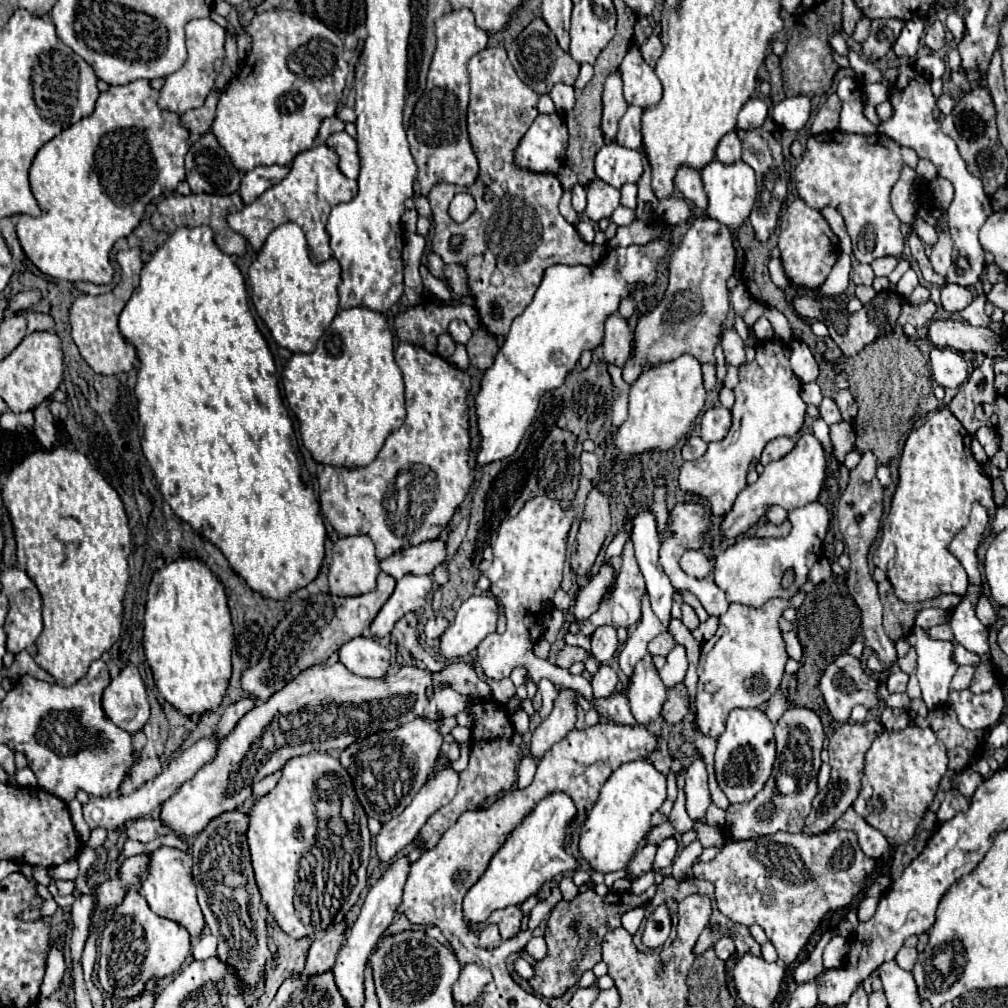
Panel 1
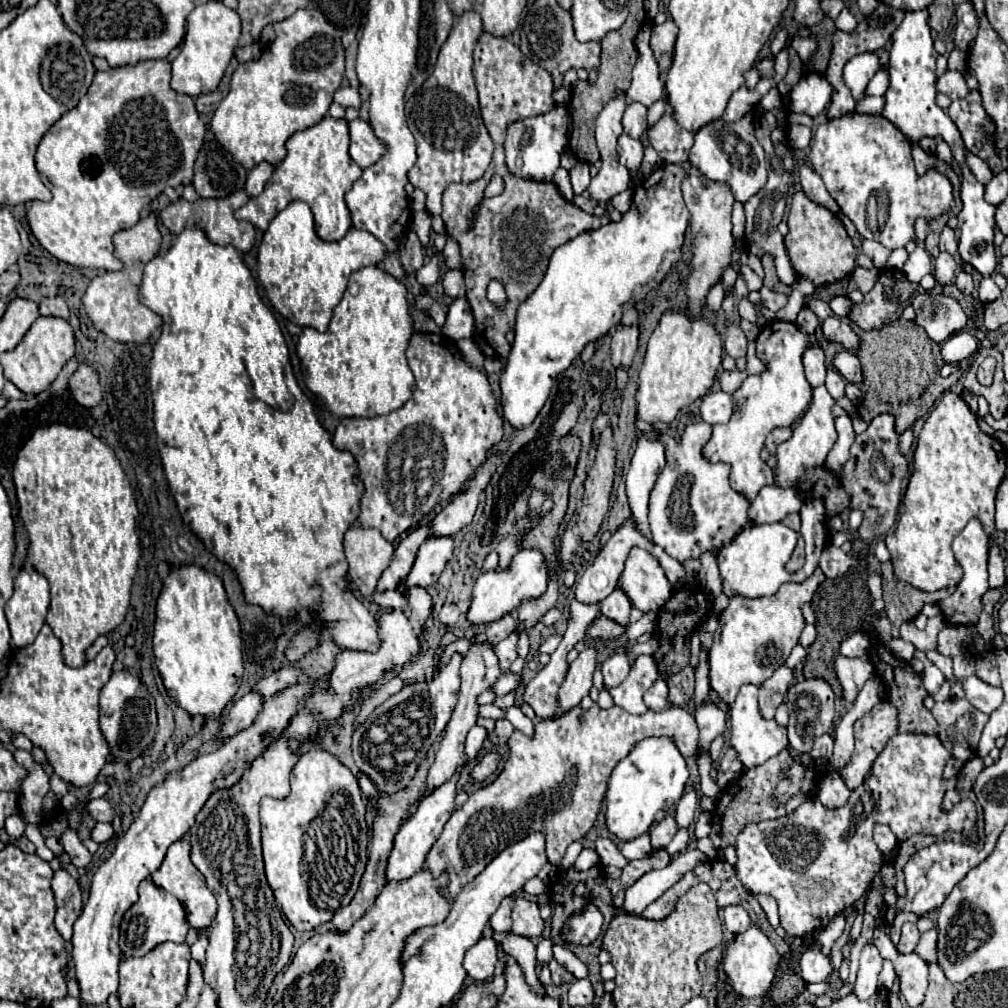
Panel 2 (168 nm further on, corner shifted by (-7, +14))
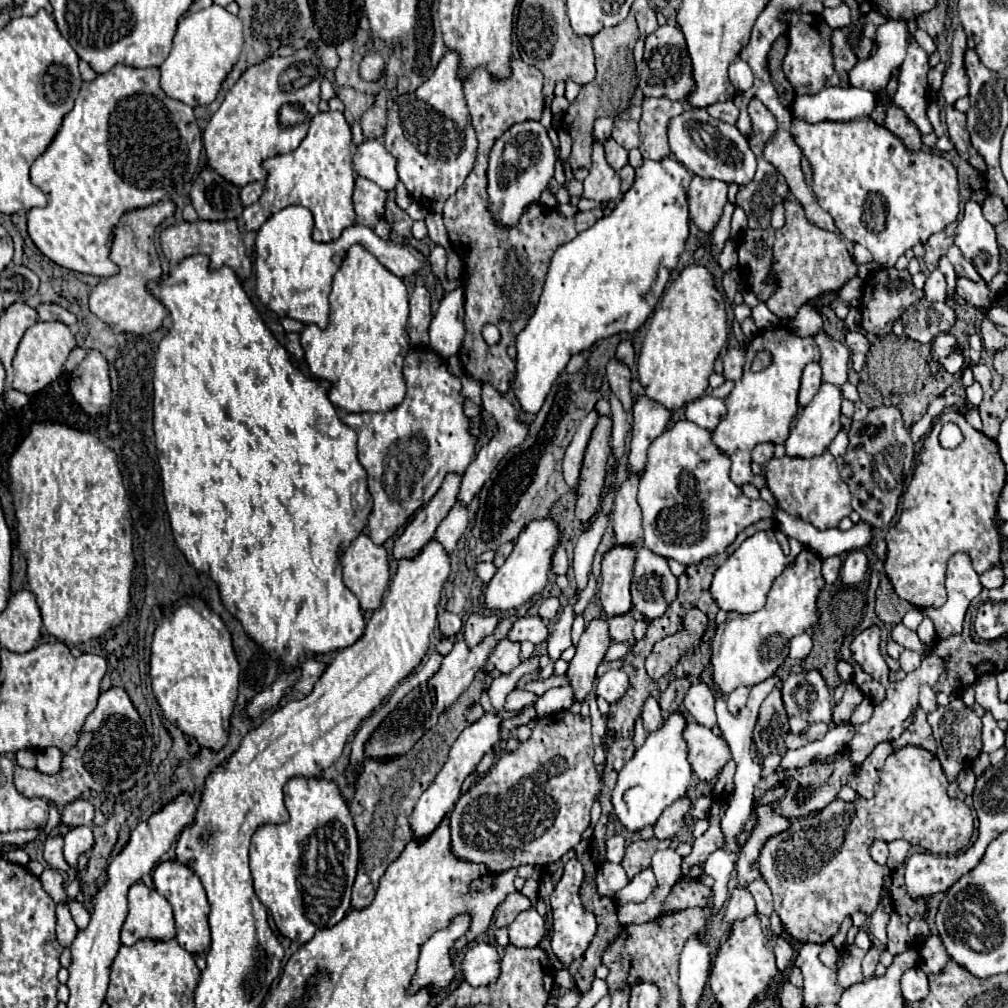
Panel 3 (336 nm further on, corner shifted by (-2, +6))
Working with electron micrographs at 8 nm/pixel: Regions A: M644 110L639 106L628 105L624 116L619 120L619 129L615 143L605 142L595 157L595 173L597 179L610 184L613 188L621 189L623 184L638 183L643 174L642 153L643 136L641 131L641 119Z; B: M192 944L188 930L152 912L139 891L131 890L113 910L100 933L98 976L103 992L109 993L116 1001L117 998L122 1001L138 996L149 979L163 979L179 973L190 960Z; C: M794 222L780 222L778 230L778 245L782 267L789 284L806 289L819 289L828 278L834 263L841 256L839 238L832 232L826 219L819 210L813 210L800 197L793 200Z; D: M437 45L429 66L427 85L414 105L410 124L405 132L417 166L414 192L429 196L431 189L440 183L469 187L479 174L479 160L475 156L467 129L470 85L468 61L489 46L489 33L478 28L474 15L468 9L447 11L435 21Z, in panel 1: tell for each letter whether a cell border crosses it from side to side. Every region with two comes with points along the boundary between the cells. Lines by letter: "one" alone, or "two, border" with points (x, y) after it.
A: two, border (615, 143), (617, 142), (625, 147), (641, 151)
B: one
C: one
D: one

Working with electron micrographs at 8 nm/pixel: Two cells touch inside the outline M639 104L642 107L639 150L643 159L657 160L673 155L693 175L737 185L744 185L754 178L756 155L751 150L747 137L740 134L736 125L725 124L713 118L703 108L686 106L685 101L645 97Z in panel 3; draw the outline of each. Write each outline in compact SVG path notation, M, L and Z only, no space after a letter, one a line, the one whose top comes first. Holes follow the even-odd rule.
M645 97L639 104L642 107L639 150L643 159L657 160L671 155L667 136L668 122L685 110L686 102L664 97Z
M686 106L680 115L668 122L667 136L671 155L693 175L737 185L744 185L755 176L757 159L747 137L740 134L736 125L713 118L703 108Z

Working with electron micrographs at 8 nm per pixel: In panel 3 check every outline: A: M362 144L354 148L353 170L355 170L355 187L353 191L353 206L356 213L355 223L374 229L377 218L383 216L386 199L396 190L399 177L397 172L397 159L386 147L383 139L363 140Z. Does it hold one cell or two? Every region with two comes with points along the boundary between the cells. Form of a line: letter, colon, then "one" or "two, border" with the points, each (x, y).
A: two, border (356, 176), (365, 177), (373, 181), (390, 194)

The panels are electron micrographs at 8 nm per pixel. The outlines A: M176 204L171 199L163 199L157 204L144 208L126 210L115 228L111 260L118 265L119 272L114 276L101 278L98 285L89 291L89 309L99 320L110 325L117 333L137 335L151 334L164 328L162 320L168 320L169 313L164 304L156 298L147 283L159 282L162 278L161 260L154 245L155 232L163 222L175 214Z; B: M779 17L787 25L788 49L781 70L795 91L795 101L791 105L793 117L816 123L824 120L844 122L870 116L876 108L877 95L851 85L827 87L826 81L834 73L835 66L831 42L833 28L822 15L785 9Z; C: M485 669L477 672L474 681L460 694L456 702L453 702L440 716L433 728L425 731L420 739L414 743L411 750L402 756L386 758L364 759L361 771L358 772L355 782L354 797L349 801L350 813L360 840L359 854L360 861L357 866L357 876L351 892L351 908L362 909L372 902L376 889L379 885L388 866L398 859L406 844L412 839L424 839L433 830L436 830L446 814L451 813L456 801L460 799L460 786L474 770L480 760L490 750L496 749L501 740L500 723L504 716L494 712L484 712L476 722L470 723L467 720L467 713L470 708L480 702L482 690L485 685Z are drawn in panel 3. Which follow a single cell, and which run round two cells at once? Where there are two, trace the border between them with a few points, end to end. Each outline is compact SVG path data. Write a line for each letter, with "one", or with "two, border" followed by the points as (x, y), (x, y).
A: one
B: two, border (826, 87), (818, 92), (796, 96)
C: two, border (471, 723), (448, 746), (447, 757), (444, 763), (416, 800), (408, 817), (413, 838)

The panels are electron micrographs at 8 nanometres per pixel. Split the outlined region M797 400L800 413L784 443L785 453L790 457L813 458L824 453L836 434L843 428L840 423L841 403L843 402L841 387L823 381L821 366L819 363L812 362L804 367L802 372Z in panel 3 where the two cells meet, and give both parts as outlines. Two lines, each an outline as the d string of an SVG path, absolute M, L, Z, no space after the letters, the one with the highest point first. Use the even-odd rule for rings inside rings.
M812 362L804 367L797 397L800 409L804 409L806 405L812 402L816 393L818 393L822 381L823 373L819 363Z
M822 381L818 393L810 404L800 409L794 425L791 427L788 439L784 443L785 453L790 457L813 458L827 450L830 442L840 432L841 403L843 402L841 387Z

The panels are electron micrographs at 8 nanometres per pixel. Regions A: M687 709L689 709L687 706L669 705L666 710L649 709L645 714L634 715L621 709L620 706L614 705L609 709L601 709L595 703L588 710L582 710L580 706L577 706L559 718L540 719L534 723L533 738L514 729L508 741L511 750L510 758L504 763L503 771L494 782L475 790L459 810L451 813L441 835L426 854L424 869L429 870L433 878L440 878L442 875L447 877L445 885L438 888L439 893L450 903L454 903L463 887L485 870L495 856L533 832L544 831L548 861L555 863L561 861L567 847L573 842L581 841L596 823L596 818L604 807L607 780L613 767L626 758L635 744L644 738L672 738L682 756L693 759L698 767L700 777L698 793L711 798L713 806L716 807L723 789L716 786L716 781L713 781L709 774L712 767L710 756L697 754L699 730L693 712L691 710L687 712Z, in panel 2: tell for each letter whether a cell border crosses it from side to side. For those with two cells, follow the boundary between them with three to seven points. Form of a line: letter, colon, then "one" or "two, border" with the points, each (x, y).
A: one

